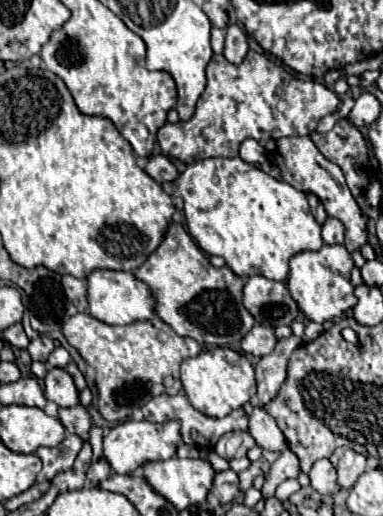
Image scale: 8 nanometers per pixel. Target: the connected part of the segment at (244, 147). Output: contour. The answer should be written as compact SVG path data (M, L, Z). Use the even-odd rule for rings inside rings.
M246 139L246 141L240 145L240 159L246 161L246 163L260 165L260 163L266 159L266 151L264 151L264 147L262 147L258 141Z

